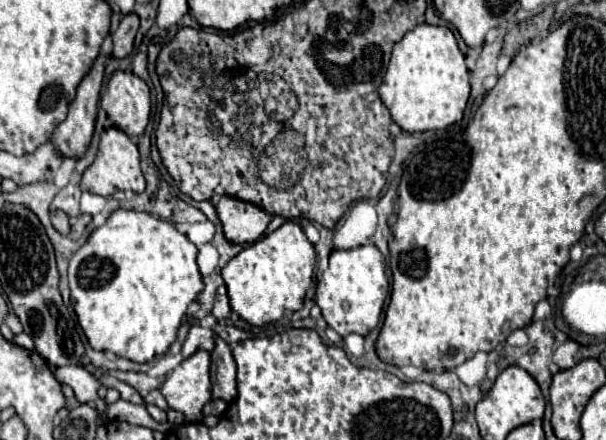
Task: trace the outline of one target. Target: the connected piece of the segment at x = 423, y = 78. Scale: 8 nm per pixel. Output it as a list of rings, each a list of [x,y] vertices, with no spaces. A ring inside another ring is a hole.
[[[416,25],[410,29],[402,41],[398,41],[392,49],[392,57],[380,85],[380,97],[384,105],[390,109],[392,119],[408,133],[414,131],[430,131],[430,129],[446,129],[458,121],[462,121],[468,97],[470,97],[470,83],[468,83],[468,67],[464,63],[464,55],[458,49],[456,37],[448,27],[442,25]]]

